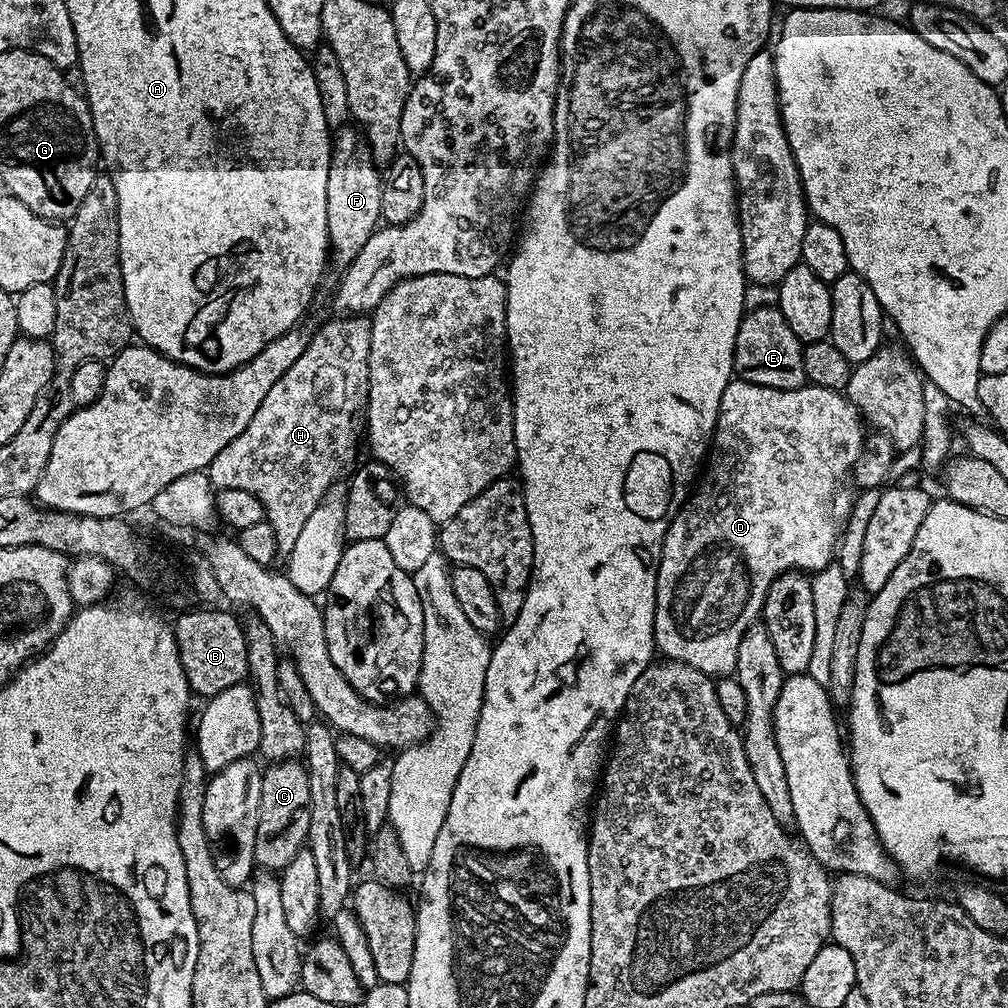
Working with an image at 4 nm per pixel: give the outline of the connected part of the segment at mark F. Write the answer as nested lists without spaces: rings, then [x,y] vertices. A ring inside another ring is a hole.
[[[354,126],[339,129],[333,137],[330,169],[326,182],[326,228],[330,264],[334,269],[349,268],[358,258],[358,250],[370,242],[381,223],[382,174],[373,158],[372,148]]]

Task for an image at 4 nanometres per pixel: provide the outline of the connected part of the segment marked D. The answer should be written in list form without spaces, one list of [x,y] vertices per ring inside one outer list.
[[[739,378],[731,380],[722,394],[716,433],[712,435],[710,451],[703,465],[702,475],[694,491],[684,501],[684,507],[672,519],[672,525],[664,535],[660,565],[656,567],[656,613],[654,614],[654,638],[661,657],[677,664],[694,666],[694,670],[702,670],[707,676],[713,678],[724,678],[735,673],[742,634],[746,634],[748,627],[757,623],[758,617],[763,613],[764,599],[774,578],[793,570],[815,574],[833,563],[835,556],[832,555],[836,552],[836,543],[839,542],[840,535],[844,532],[844,523],[852,512],[852,496],[844,489],[844,479],[847,476],[849,479],[853,475],[859,458],[865,450],[864,428],[866,429],[866,424],[860,415],[860,409],[852,405],[851,399],[843,391],[819,388],[818,385],[811,383],[794,390],[778,390],[770,386],[751,384]]]

